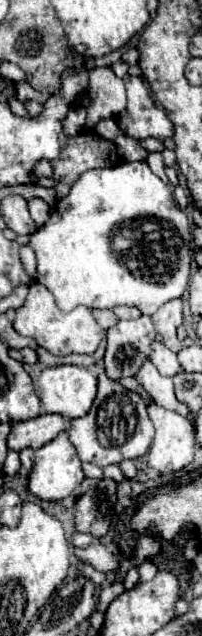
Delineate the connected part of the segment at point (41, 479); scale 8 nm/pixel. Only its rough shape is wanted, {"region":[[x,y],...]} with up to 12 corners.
{"region":[[67,433],[35,451],[27,493],[61,501],[83,471]]}

